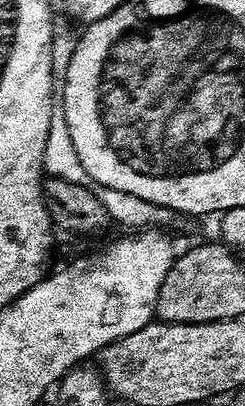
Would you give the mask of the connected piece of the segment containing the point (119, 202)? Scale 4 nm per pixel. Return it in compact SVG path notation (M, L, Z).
M55 18L52 25L52 55L48 59L52 65L52 125L48 125L48 142L44 144L43 172L51 179L72 181L96 193L104 209L108 209L111 220L122 227L130 227L126 229L170 229L166 227L188 226L192 219L183 211L144 201L144 197L132 197L132 193L120 193L120 189L108 189L108 185L100 185L100 181L93 179L88 174L88 169L80 165L80 157L76 157L76 145L72 145L72 133L68 133L68 117L64 117L64 81L68 77L68 65L72 65L72 53L76 53L79 34L79 28L69 18Z

